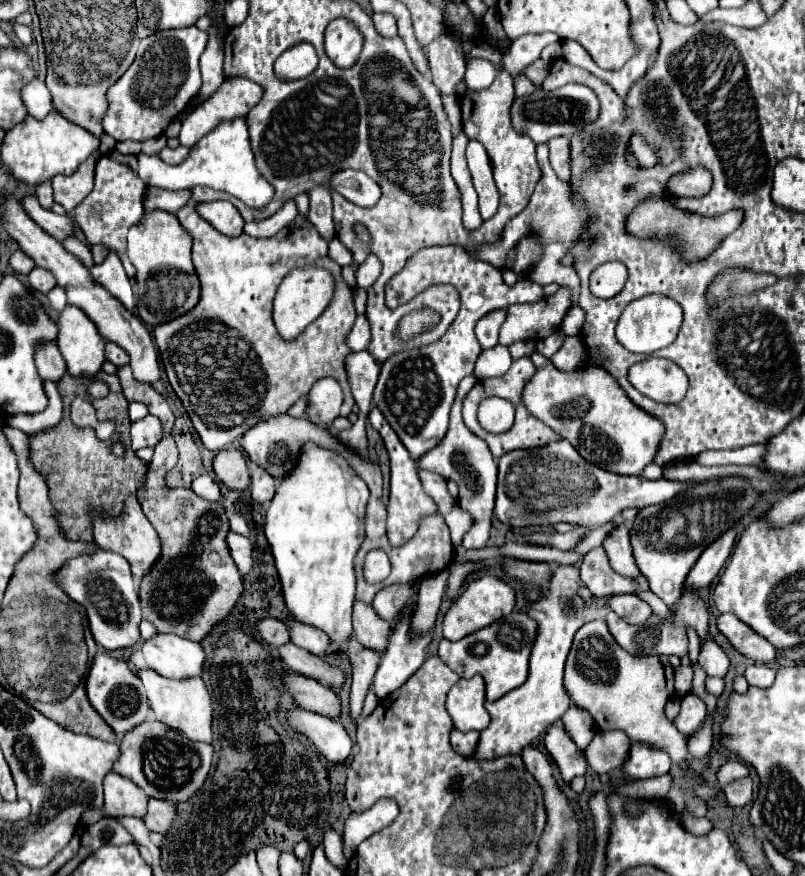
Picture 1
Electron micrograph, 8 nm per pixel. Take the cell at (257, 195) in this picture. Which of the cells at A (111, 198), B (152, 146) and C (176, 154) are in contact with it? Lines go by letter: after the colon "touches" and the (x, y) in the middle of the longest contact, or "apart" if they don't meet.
A: touches (137, 173)
B: touches (148, 154)
C: touches (173, 164)

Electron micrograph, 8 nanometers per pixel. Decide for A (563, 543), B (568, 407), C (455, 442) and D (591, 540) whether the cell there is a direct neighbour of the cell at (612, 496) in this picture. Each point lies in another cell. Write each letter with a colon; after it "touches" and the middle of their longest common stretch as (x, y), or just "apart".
A: touches (582, 527)
B: touches (593, 463)
C: touches (496, 485)
D: touches (600, 526)

